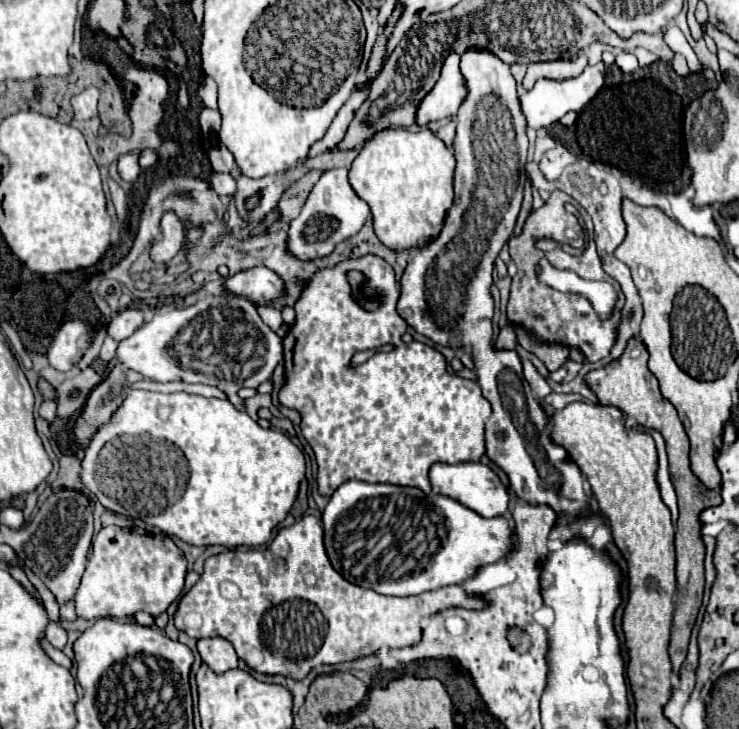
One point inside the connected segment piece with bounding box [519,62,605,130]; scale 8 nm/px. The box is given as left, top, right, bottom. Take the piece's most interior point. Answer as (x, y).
(549, 101)

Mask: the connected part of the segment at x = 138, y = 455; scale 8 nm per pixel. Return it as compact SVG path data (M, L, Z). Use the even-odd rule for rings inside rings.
M129 390L109 424L97 428L85 448L79 480L111 512L139 518L145 524L157 526L193 546L223 544L235 548L261 546L271 538L273 528L287 518L297 498L301 480L305 478L305 468L303 452L283 432L271 428L263 430L249 414L239 412L229 400L185 392L161 394ZM169 444L177 446L187 458L187 476L185 468L175 468L175 454L161 456L163 452L167 454L165 446Z

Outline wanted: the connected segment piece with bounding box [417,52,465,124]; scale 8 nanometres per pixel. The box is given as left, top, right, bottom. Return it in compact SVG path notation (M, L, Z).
M451 52L443 64L441 78L435 88L423 98L417 110L417 124L455 116L461 100L465 100L465 78L459 70L459 54Z

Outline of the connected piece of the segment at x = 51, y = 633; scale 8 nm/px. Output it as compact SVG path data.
M49 622L45 636L51 642L51 646L57 648L57 650L63 650L65 644L67 644L67 632L59 624L55 624L55 622Z

